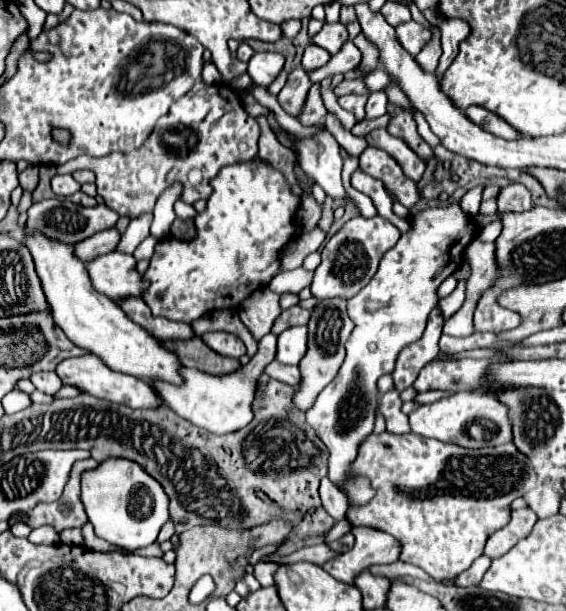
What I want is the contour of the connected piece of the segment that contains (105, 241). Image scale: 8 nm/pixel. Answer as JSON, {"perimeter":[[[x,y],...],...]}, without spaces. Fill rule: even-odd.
{"perimeter":[[[112,227],[112,229],[106,229],[106,231],[100,231],[100,233],[94,233],[92,237],[80,241],[74,245],[74,253],[76,257],[82,261],[82,263],[88,263],[104,253],[110,253],[116,249],[120,241],[120,233]]]}

